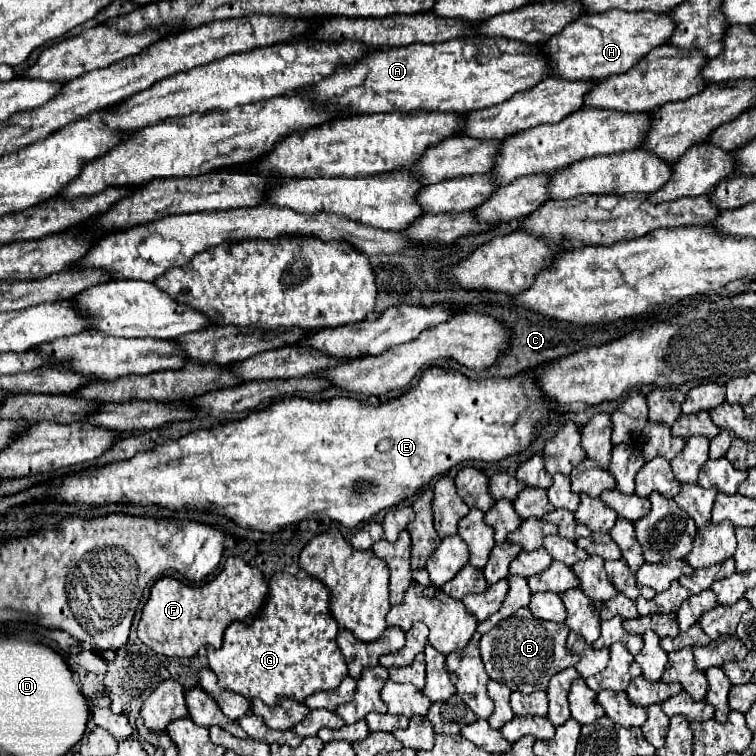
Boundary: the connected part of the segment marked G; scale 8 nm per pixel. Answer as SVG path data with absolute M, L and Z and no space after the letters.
M275 573L269 579L269 595L265 599L265 607L261 607L253 623L245 625L235 621L225 629L223 647L217 651L207 651L209 667L219 677L219 685L223 689L237 691L247 699L259 697L269 707L273 707L283 697L305 701L317 691L333 691L347 675L345 659L335 641L337 633L339 625L329 611L329 589L319 579L303 573Z

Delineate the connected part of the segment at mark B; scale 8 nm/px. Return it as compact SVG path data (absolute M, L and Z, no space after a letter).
M523 607L515 615L499 621L481 637L481 659L485 663L485 671L493 681L507 685L511 691L533 693L547 689L547 683L555 673L575 665L575 655L571 655L565 645L567 635L569 627L565 623L537 619L531 615L529 607Z

